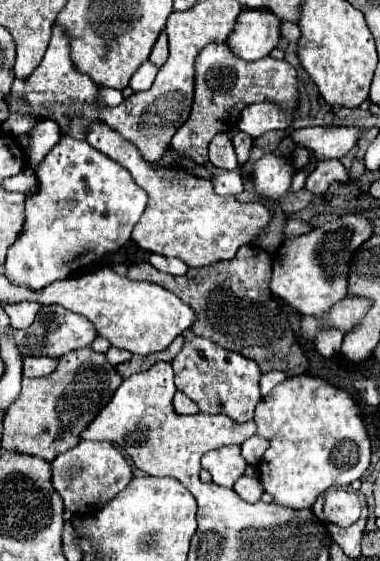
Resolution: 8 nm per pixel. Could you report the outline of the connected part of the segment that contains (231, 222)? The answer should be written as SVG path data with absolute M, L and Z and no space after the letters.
M97 122L91 126L87 132L87 142L95 150L125 166L133 180L147 192L147 208L131 236L147 252L179 258L189 268L203 268L219 260L231 260L241 246L255 244L273 218L271 212L259 202L243 204L235 196L217 196L209 180L195 178L185 170L159 168L157 164L151 166L149 162L143 162L139 150L135 150L131 142L121 140L119 134L105 124Z

